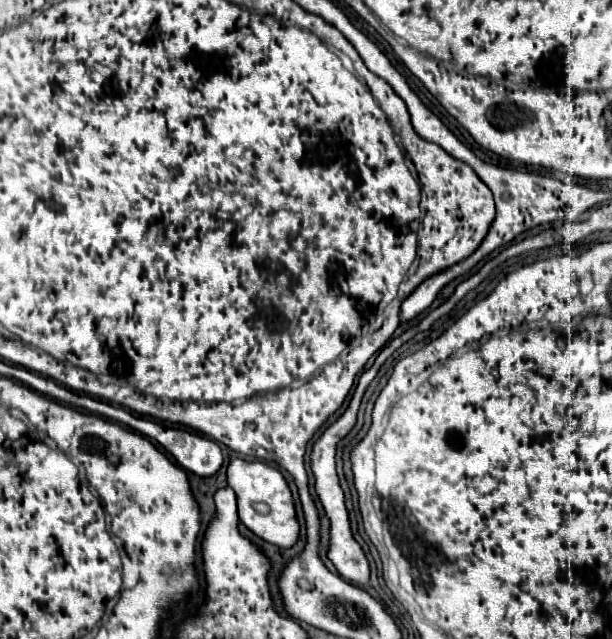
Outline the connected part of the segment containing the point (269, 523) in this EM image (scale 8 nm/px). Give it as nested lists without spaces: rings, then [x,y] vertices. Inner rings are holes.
[[[236,458],[228,466],[228,486],[236,492],[238,516],[246,528],[250,528],[262,540],[276,544],[280,548],[292,548],[298,542],[300,524],[296,518],[294,498],[286,478],[278,468],[272,468],[258,460],[246,462]]]

